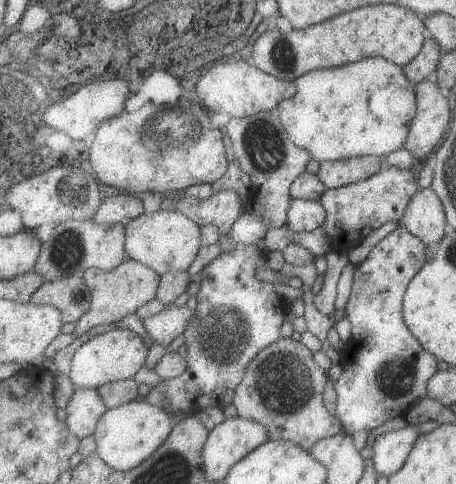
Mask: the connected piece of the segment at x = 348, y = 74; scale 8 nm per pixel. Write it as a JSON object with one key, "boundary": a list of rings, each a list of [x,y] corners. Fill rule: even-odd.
{"boundary":[[[379,56],[371,57],[335,69],[315,70],[295,82],[298,85],[297,95],[279,105],[281,117],[295,143],[311,151],[315,160],[323,163],[363,156],[381,157],[403,148],[417,111],[417,96],[415,85],[396,63]]]}

